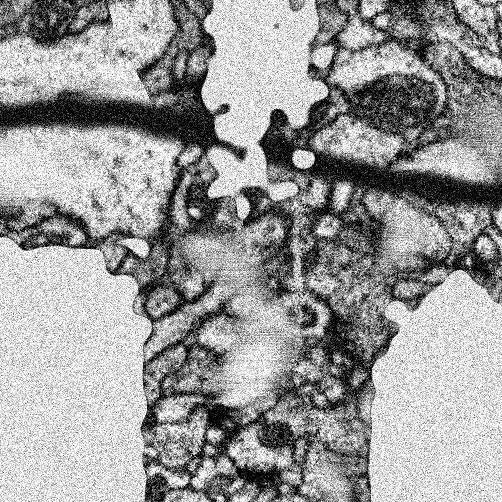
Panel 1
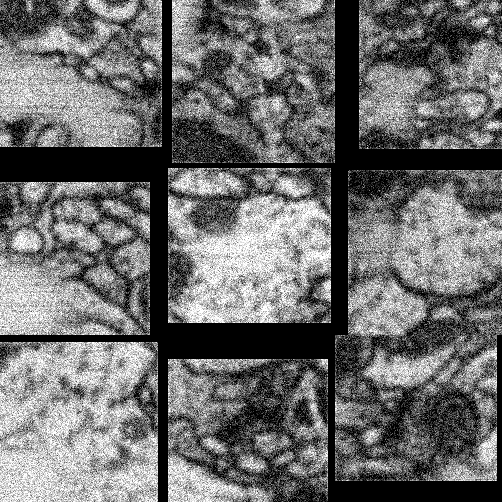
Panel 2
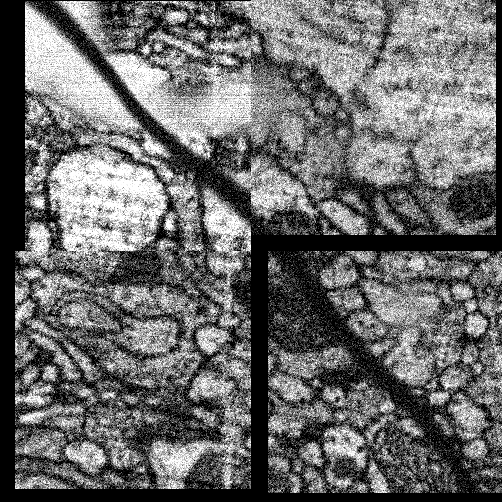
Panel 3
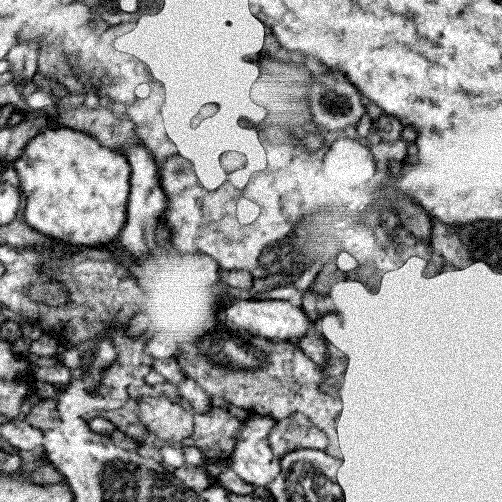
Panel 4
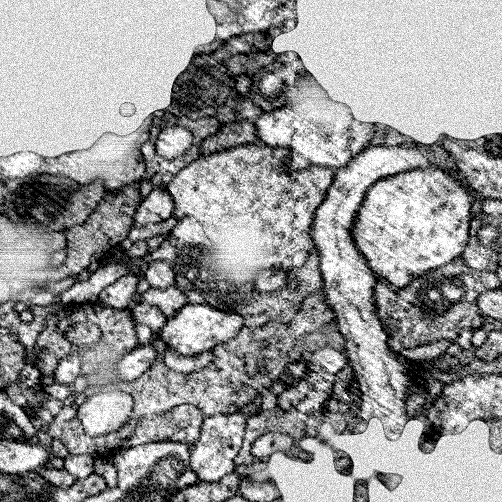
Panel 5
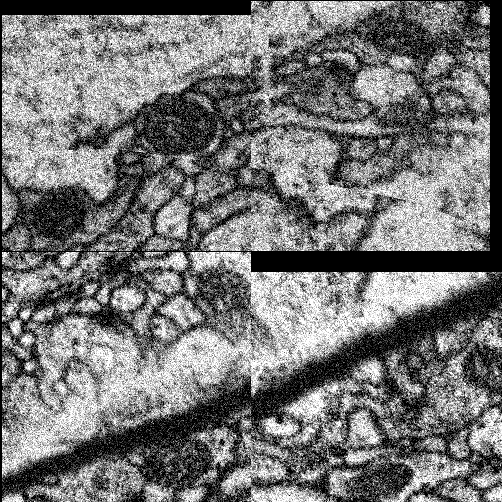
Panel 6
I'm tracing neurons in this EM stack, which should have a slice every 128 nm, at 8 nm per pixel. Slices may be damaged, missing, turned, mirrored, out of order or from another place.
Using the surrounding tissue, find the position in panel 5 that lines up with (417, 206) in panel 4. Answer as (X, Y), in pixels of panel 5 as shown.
(103, 182)

